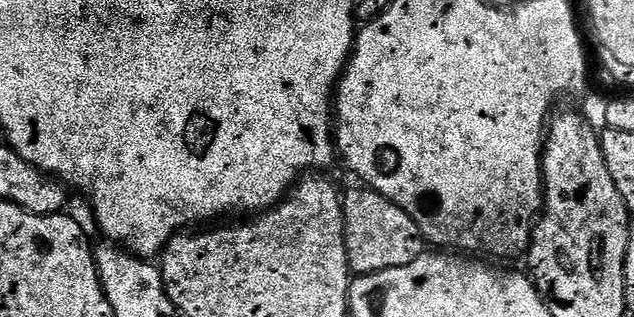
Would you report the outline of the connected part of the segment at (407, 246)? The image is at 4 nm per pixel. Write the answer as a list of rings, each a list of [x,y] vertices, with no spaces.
[[[368,188],[360,189],[349,191],[346,189],[343,194],[347,260],[349,261],[349,269],[354,275],[374,274],[375,272],[383,272],[387,268],[403,268],[403,264],[411,264],[411,260],[426,253],[427,243],[421,237],[421,230],[415,224],[415,220],[411,220],[411,216],[407,216],[407,212],[403,212],[403,208],[399,208],[391,200],[387,200],[387,196],[383,196],[379,192]]]

